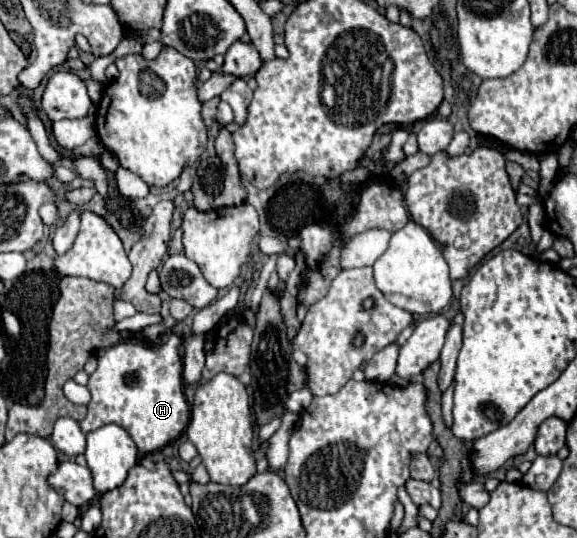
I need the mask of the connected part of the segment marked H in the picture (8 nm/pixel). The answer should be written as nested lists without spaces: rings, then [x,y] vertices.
[[[170,334],[162,344],[138,340],[106,348],[98,358],[98,368],[88,378],[92,400],[88,416],[80,422],[82,432],[88,434],[106,424],[118,424],[130,434],[142,454],[156,452],[174,442],[190,420],[190,406],[182,384],[182,350],[178,350],[178,344],[180,338]]]

